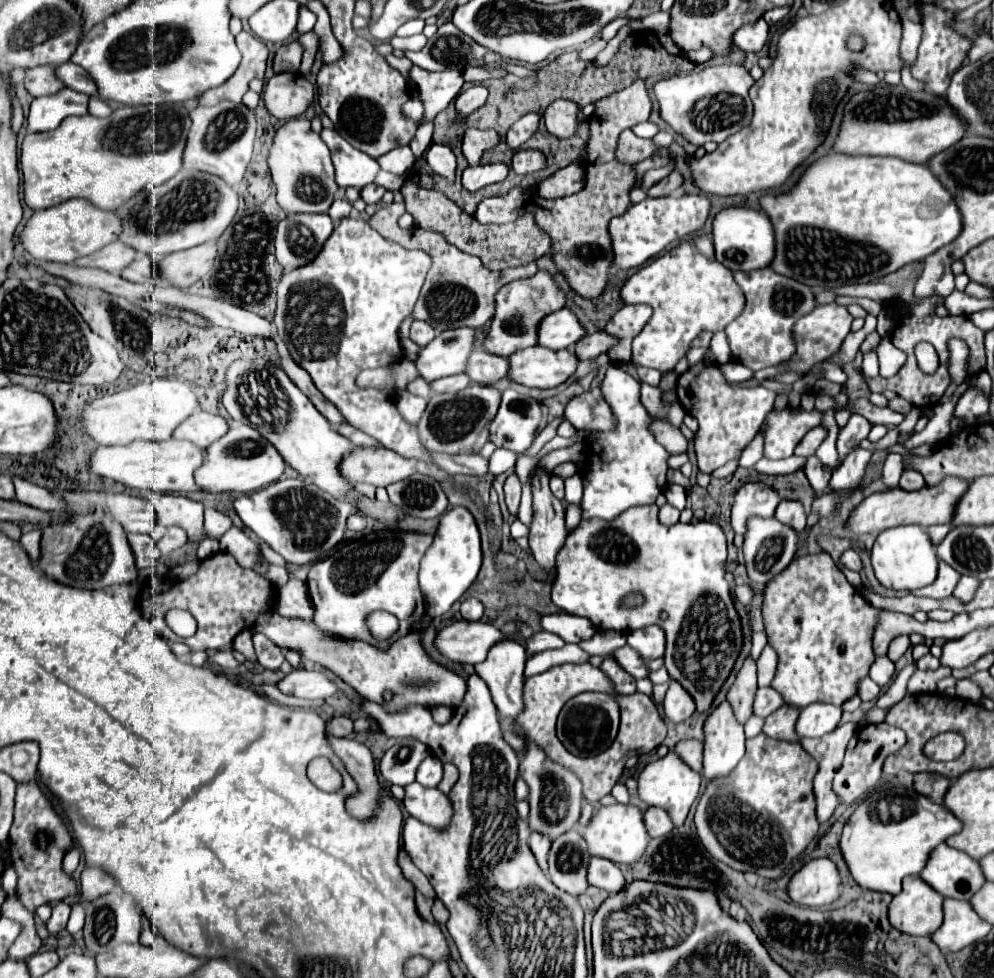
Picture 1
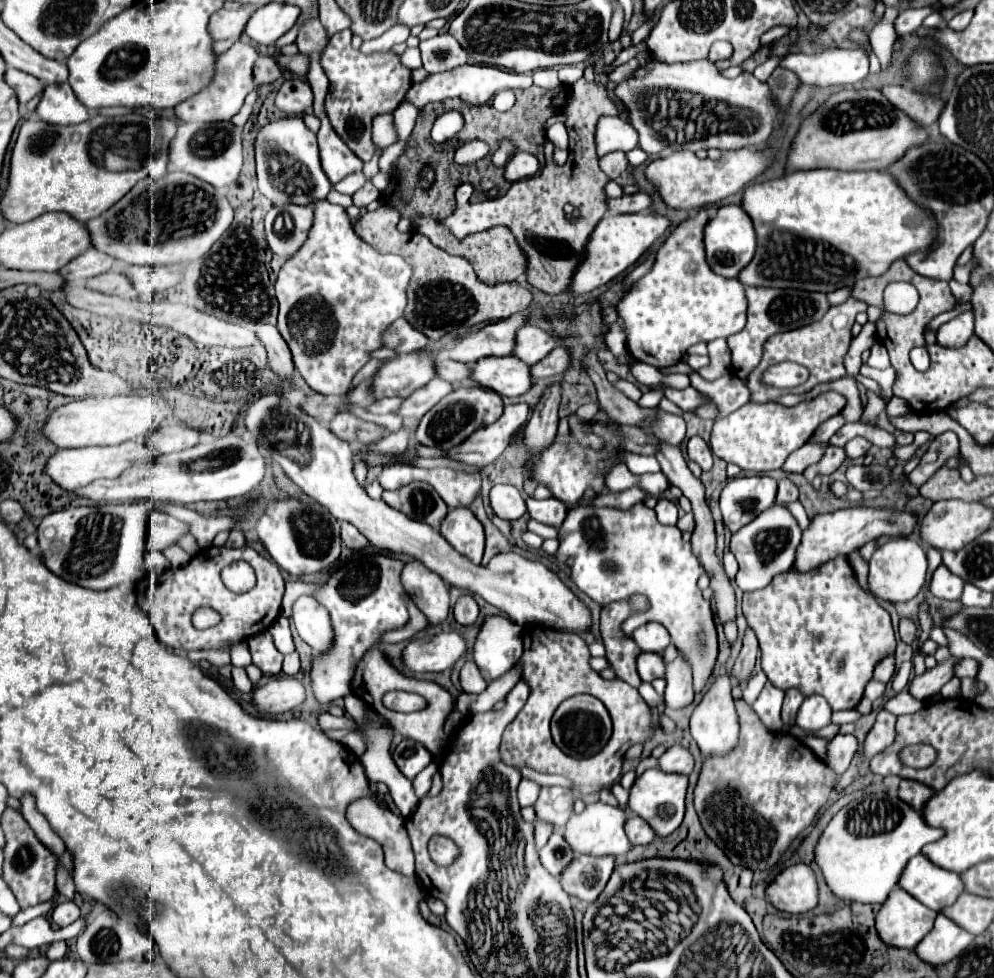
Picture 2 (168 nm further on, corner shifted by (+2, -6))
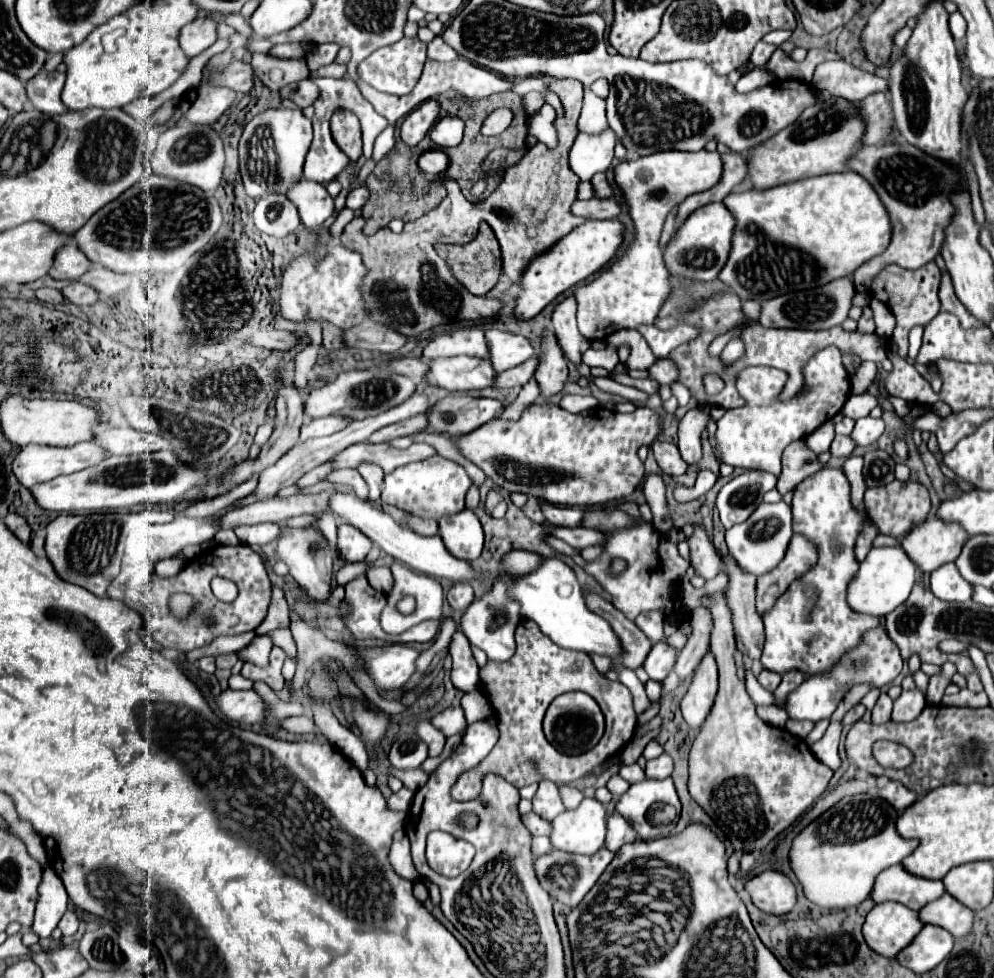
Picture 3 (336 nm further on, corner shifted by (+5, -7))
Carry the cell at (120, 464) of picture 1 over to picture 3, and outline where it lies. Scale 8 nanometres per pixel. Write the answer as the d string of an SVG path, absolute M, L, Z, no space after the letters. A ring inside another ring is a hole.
M83 441L71 447L51 447L51 445L25 445L13 459L13 473L17 481L23 487L33 487L33 483L41 483L45 479L53 479L57 475L67 475L81 471L85 467L93 467L93 463L99 463L103 457L107 457L93 441Z

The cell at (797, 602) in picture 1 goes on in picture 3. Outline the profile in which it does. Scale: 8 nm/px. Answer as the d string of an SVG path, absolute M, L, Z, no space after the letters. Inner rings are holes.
M821 469L819 473L803 479L793 491L793 533L805 535L817 549L817 563L797 577L789 589L777 599L775 607L763 615L765 623L765 649L761 663L769 671L785 673L791 669L805 671L805 675L825 673L831 663L857 645L861 635L881 623L873 615L855 613L845 603L845 591L851 575L857 573L859 561L853 547L865 523L861 511L851 503L851 487L841 469Z

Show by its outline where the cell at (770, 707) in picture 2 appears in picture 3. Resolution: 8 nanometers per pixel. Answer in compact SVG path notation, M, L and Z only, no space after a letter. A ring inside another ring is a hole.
M763 669L763 671L757 675L757 681L759 681L765 689L775 691L775 689L777 689L777 685L781 683L781 675L779 675L779 673L773 673L773 671Z

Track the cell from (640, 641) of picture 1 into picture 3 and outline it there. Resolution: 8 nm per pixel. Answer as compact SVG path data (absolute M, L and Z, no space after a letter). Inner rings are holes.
M657 609L645 611L645 613L637 615L637 619L635 619L637 627L641 627L641 631L645 631L645 635L653 643L663 641L663 621L665 621L665 615L661 611L657 611Z

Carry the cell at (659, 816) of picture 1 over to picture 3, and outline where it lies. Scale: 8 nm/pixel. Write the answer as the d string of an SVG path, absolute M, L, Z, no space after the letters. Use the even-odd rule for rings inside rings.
M617 813L609 815L605 847L615 853L615 851L619 851L621 845L633 843L633 841L637 841L637 833L633 831L633 827L629 827L629 823L621 815L617 815Z

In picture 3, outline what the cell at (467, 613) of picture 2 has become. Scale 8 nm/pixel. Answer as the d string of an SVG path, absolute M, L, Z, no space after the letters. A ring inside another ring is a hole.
M453 583L453 587L447 593L447 601L453 609L465 611L473 601L473 587L469 583Z

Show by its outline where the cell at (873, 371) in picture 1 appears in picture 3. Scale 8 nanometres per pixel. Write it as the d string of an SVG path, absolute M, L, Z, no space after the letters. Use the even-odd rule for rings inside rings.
M863 417L857 419L855 429L851 433L851 437L857 441L857 445L867 447L871 443L875 443L879 439L879 435L883 433L883 419L873 419L873 417Z

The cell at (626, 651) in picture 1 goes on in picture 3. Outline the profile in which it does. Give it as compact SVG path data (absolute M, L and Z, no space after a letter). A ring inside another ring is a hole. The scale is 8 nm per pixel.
M657 643L657 645L653 645L651 653L647 655L643 667L653 681L663 681L669 675L669 671L673 669L675 659L677 659L675 647L671 647L669 643Z

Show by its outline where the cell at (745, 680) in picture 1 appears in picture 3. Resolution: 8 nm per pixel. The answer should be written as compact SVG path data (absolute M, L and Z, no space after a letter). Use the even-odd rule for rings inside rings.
M721 555L723 559L723 573L727 573L729 583L725 587L725 599L733 613L733 629L737 647L741 653L749 655L751 659L759 659L765 643L763 621L757 615L755 603L755 575L743 571L731 555Z

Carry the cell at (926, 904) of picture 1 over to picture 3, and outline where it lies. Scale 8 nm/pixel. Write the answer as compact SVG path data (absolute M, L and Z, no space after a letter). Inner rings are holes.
M887 901L869 911L863 923L863 937L875 953L895 957L913 941L921 927L923 925L917 917L917 911L911 911L901 903Z

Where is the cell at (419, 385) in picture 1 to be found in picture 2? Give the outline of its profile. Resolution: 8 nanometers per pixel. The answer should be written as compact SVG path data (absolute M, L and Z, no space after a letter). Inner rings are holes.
M394 396L394 398L382 398L378 402L374 402L372 406L368 406L368 412L374 414L386 414L386 412L398 412L402 406L402 398Z

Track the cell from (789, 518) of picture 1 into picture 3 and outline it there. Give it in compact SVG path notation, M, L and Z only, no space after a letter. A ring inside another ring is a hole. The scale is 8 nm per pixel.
M803 439L793 441L783 451L783 471L777 481L777 491L781 495L795 489L797 483L801 483L805 477L817 473L825 465L819 461L817 453L813 453Z

